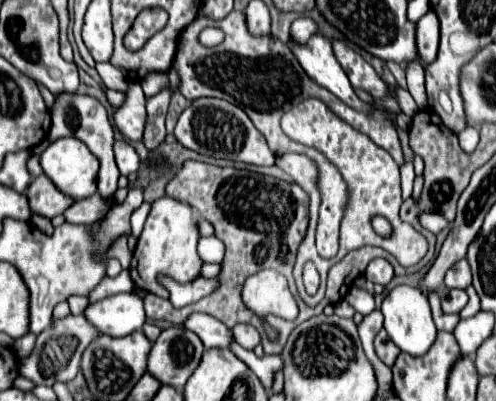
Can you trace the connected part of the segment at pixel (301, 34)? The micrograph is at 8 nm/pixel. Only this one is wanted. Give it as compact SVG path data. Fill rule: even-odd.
M298 18L290 26L290 40L292 42L298 40L298 44L304 44L314 32L316 32L316 24L310 18Z

